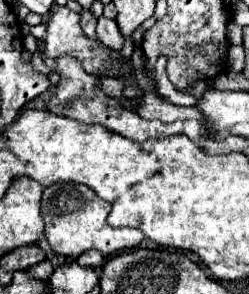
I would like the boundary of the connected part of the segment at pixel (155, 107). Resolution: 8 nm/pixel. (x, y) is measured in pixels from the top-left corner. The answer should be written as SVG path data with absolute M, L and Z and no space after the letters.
M148 92L144 96L142 106L138 108L138 114L146 120L162 120L162 122L174 122L174 120L202 120L202 114L194 106L174 106L164 98L158 98L158 94Z

